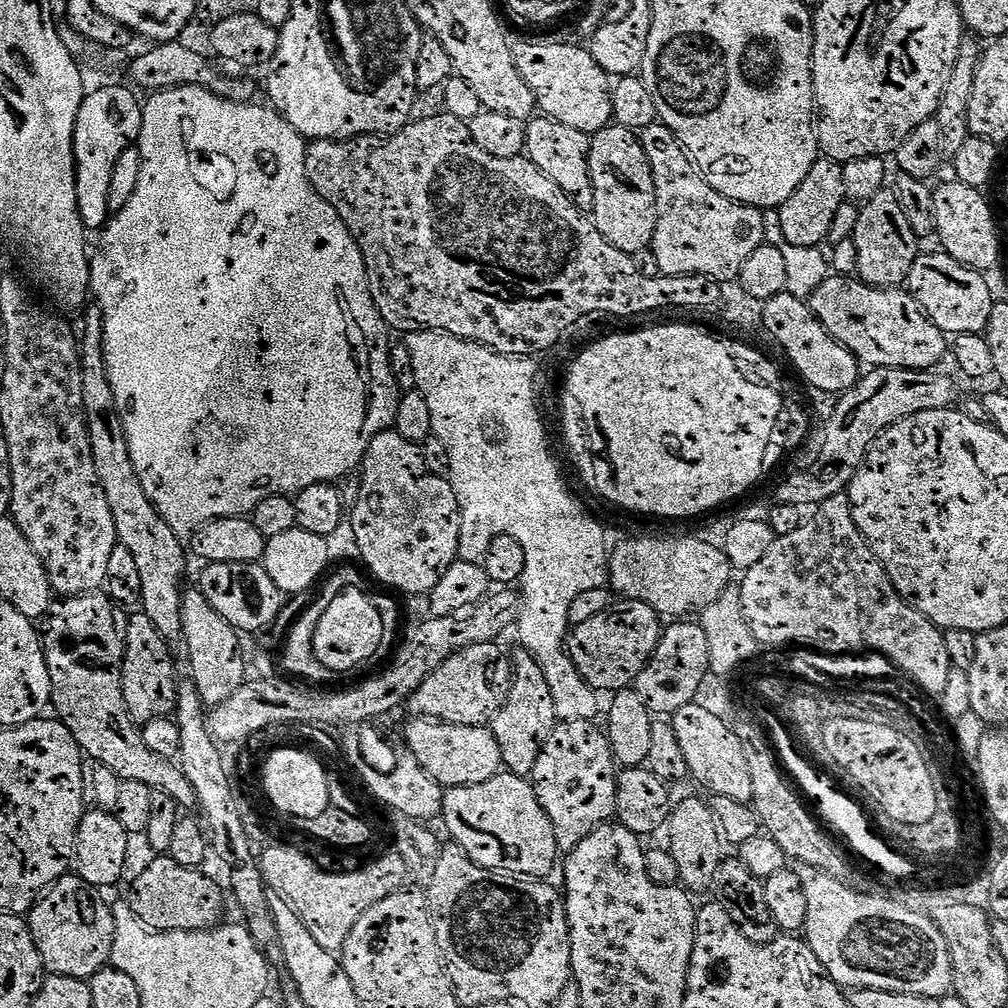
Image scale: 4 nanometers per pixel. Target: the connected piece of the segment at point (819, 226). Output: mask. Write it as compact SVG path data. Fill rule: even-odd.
M817 159L810 174L802 178L802 186L798 186L798 190L794 190L794 194L790 194L790 198L780 205L782 234L791 246L820 248L822 242L829 239L834 216L838 208L846 203L843 168L844 165L837 160Z

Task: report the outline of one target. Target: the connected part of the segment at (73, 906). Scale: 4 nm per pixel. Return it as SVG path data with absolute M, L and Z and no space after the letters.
M69 874L52 885L32 907L27 917L28 929L38 946L45 969L51 975L88 982L96 972L109 967L114 918L109 901L99 900L95 895L99 896L79 876Z

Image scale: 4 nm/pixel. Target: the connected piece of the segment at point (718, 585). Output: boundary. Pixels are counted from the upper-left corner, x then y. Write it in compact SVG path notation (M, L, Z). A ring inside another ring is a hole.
M656 536L624 540L611 549L608 558L611 591L625 601L646 603L664 618L688 618L691 612L700 614L733 580L734 569L723 547L715 548L692 536L680 536L677 540L659 540Z

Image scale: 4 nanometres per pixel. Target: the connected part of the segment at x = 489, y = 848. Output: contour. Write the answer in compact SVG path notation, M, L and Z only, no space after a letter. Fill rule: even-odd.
M507 770L474 786L450 788L444 794L442 821L448 827L451 843L457 844L478 866L491 872L502 872L521 878L548 878L556 864L558 849L554 829L546 810L538 802L531 779L516 776Z

